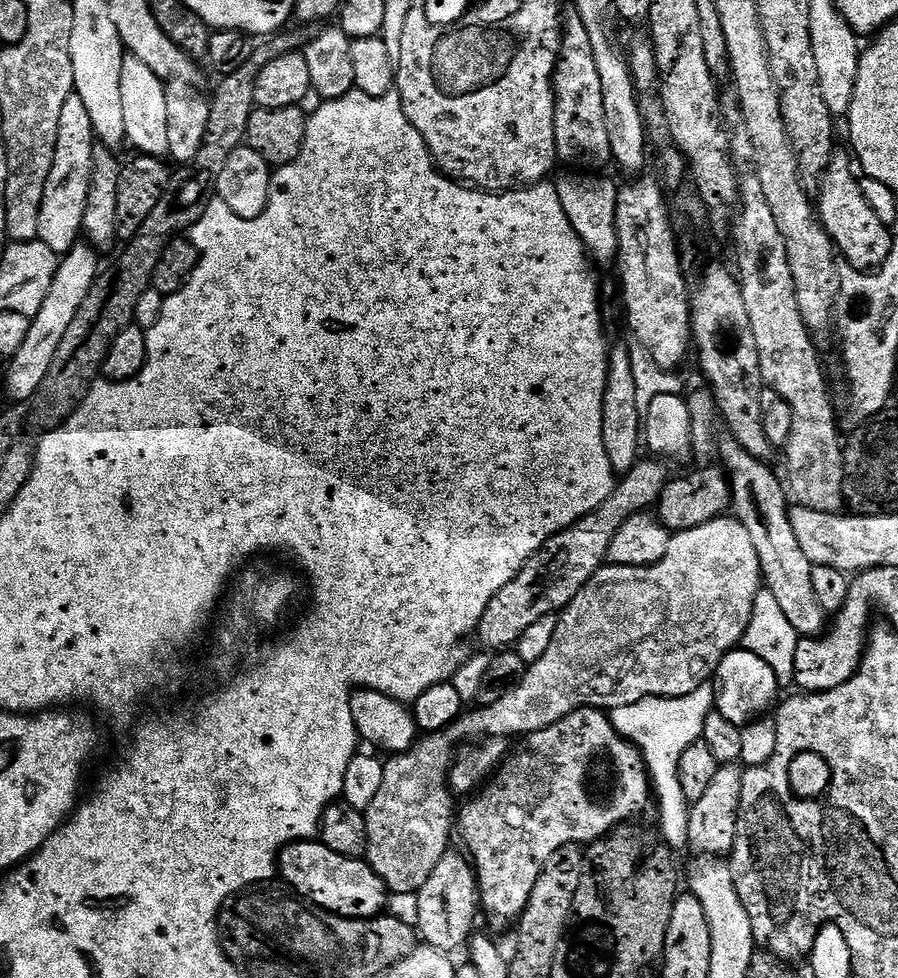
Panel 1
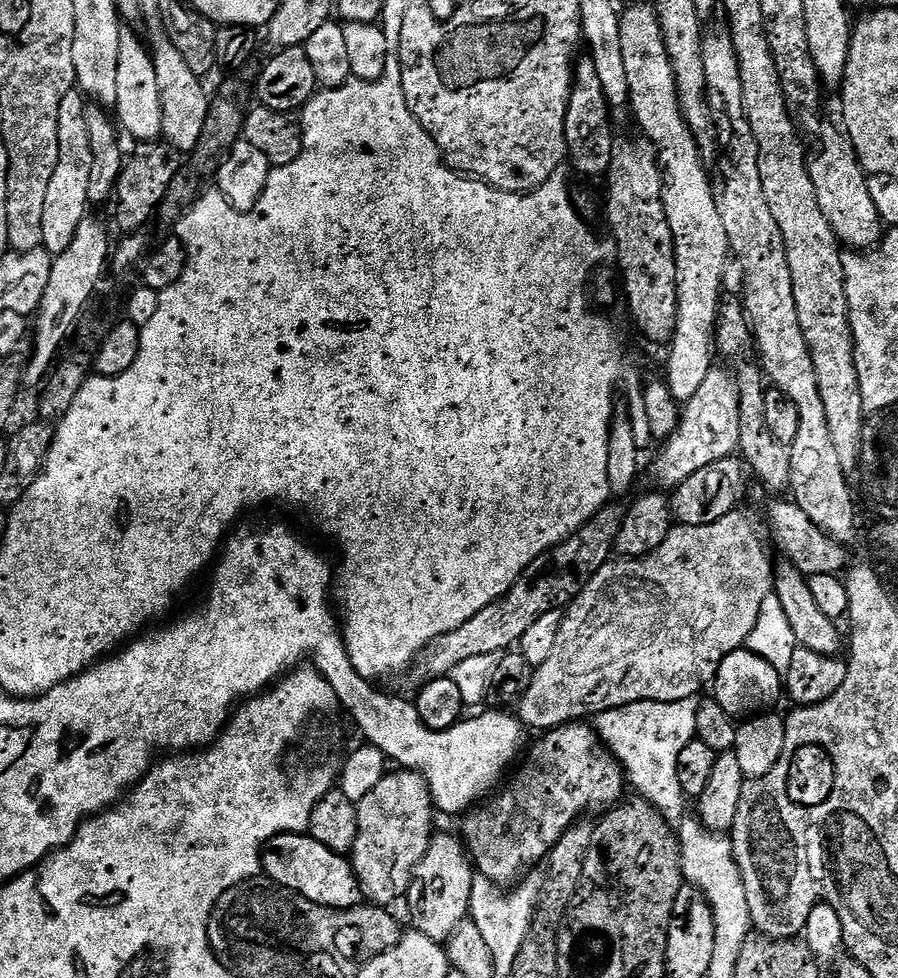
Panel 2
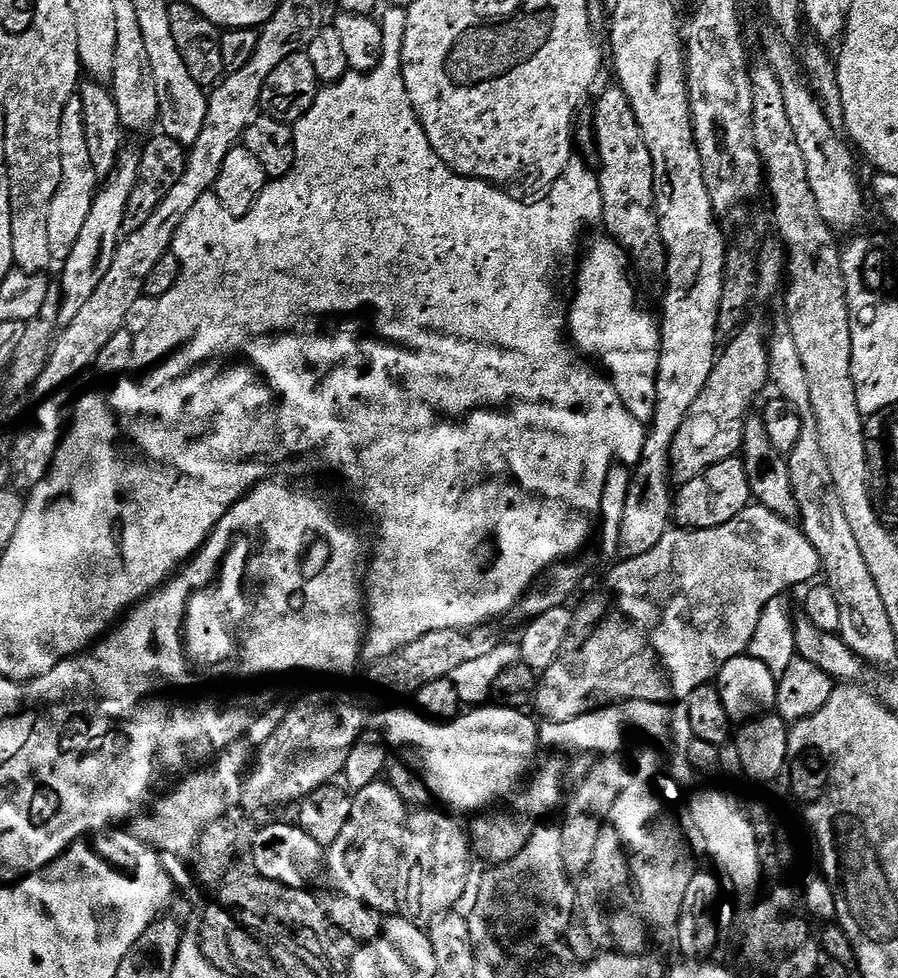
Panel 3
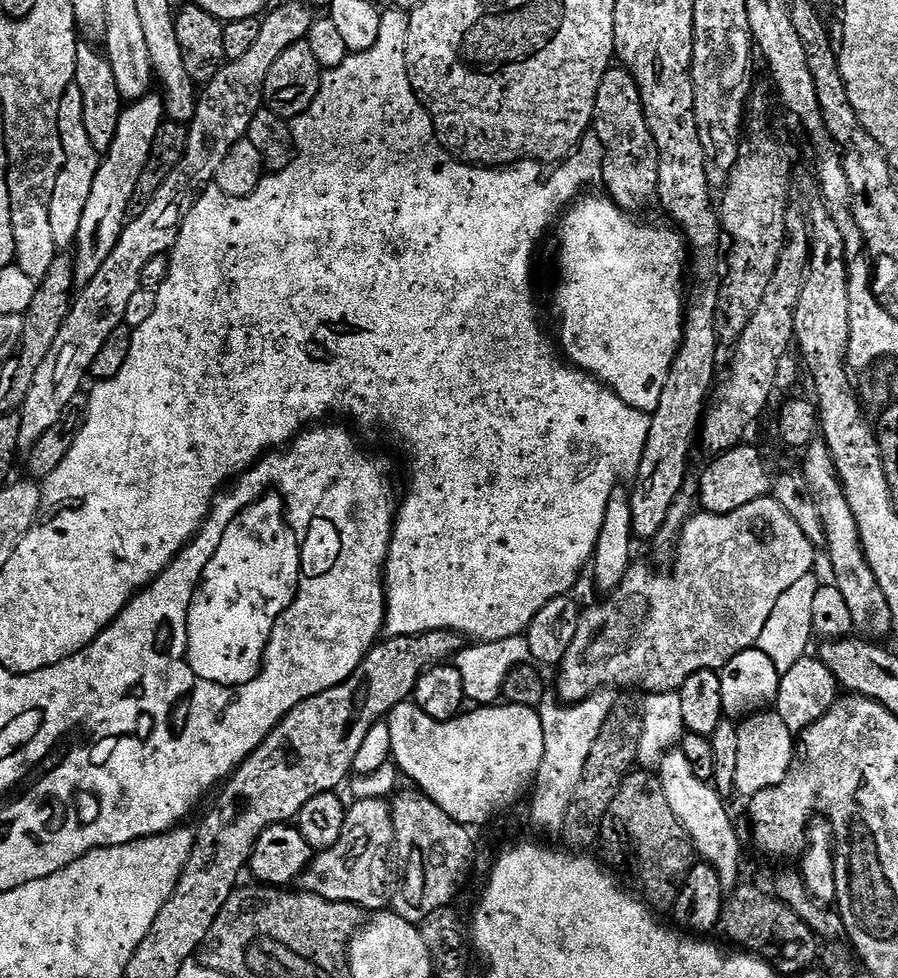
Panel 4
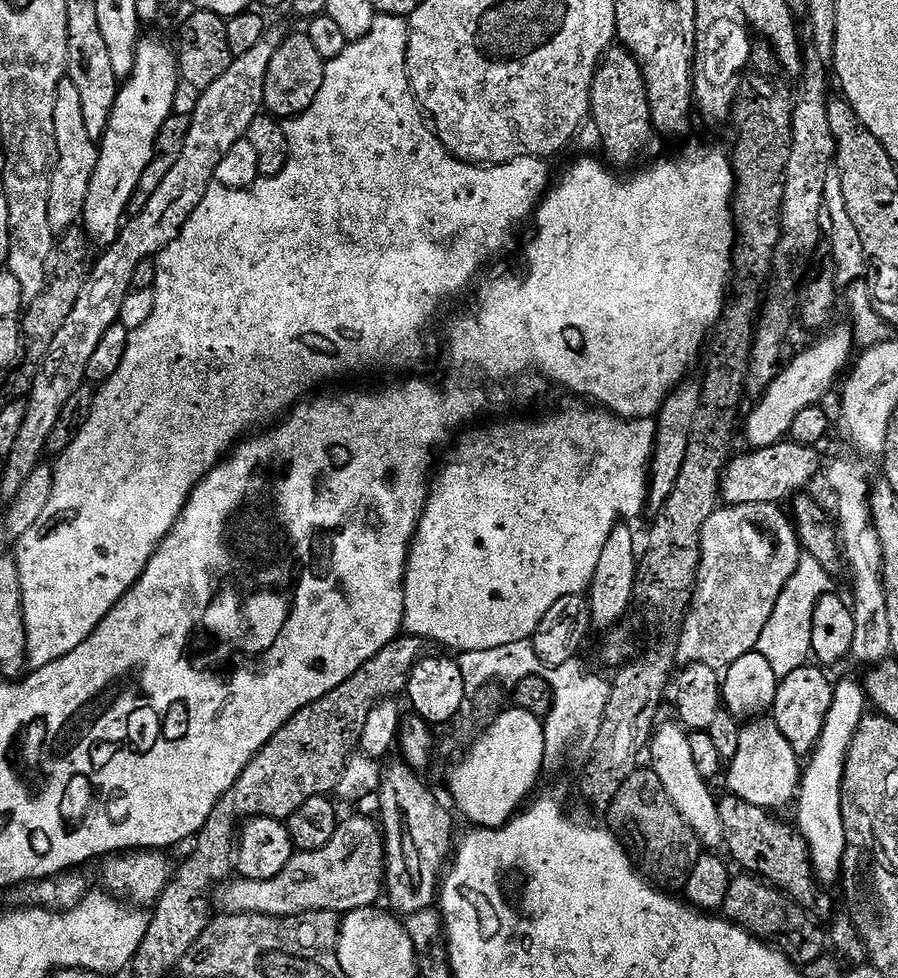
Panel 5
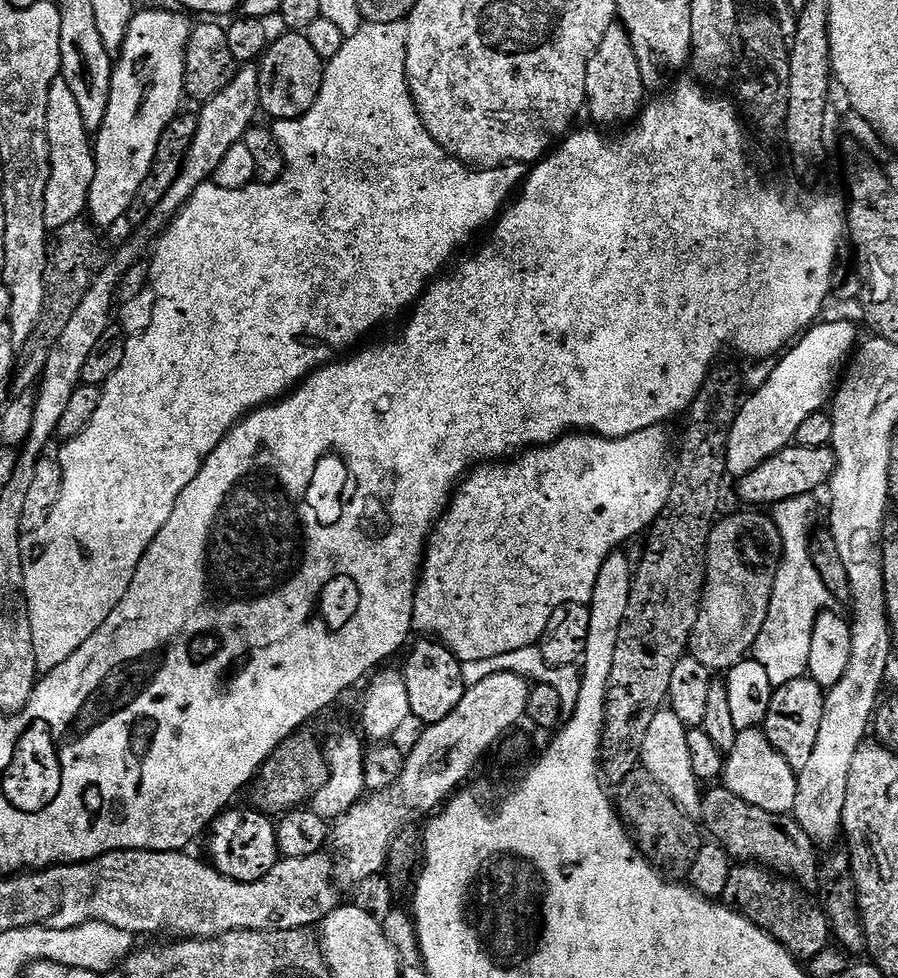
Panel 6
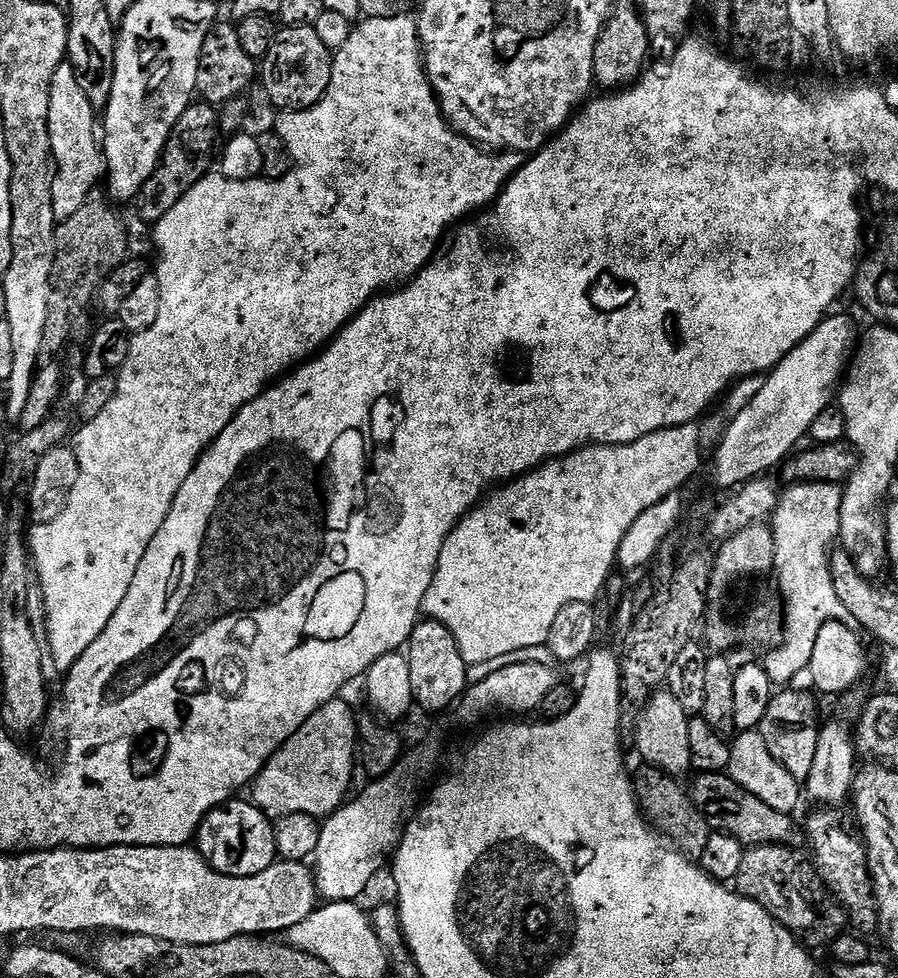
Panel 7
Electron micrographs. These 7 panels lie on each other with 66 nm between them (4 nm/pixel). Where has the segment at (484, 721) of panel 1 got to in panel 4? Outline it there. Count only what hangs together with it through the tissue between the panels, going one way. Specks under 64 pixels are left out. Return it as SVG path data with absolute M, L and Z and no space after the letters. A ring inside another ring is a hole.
M766 495L730 514L697 511L680 532L675 552L672 572L652 572L648 564L633 563L626 578L603 597L601 604L581 611L574 642L570 642L556 676L554 692L565 705L580 704L595 692L612 690L615 684L620 688L640 687L644 694L679 692L692 674L715 672L730 658L755 649L778 598L798 578L806 578L813 571L817 549L802 534L798 522ZM387 799L356 800L353 805L345 811L338 842L313 855L298 884L303 891L327 900L354 904L361 910L384 910L390 904L387 888L388 851L394 848L392 809Z

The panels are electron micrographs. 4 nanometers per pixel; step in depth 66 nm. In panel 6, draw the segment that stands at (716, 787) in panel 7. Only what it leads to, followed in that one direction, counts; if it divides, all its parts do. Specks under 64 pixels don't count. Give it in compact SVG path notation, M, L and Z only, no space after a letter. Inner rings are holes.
M712 786L702 796L703 823L712 827L717 841L740 862L763 864L793 880L801 886L819 885L821 857L816 857L818 845L796 821L795 815L771 813L756 806L725 786Z

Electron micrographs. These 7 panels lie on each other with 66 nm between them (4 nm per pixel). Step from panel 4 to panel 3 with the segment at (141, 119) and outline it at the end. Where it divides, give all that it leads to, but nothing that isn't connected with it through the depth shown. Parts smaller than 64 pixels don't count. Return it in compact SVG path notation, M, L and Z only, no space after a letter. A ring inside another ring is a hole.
M121 151L120 159L116 161L116 166L112 173L99 185L98 191L92 197L90 214L86 214L86 223L82 226L82 234L78 234L78 242L74 242L74 250L62 262L64 268L64 304L62 300L62 316L65 321L72 320L74 314L90 298L102 282L102 274L110 270L112 255L116 252L116 246L122 239L120 227L126 224L124 210L126 202L130 198L130 190L134 188L134 182L138 176L138 166L140 165L139 151Z

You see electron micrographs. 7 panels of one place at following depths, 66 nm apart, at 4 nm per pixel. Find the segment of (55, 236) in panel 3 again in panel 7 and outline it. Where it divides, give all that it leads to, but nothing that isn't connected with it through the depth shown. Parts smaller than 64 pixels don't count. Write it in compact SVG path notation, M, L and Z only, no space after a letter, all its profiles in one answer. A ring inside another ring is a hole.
M65 62L54 70L54 82L50 86L50 146L54 161L52 178L52 205L54 218L62 221L70 218L93 195L96 183L101 183L106 172L102 144L98 139L98 112L90 106L90 98L82 94L78 78L74 78L71 64Z

